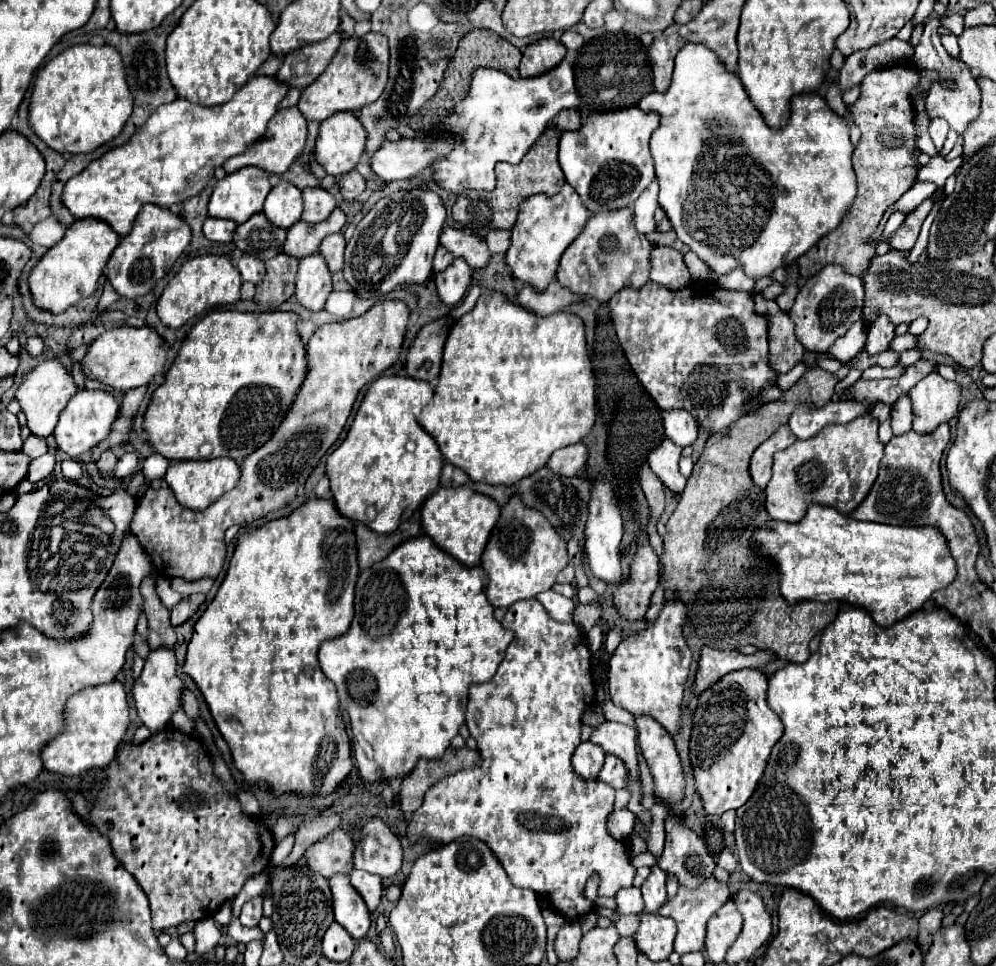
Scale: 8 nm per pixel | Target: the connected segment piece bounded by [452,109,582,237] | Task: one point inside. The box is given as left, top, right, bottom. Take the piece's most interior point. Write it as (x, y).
(539, 172)

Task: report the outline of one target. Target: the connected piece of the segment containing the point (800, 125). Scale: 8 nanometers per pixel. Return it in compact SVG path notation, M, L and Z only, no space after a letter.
M688 43L676 55L676 67L674 67L674 77L672 77L670 89L666 93L648 93L638 103L638 107L642 111L656 111L662 117L660 127L650 137L650 153L652 153L652 159L654 159L656 179L660 183L660 195L658 195L660 207L666 211L678 239L684 245L688 245L700 259L704 259L716 275L726 275L726 273L730 273L738 267L752 279L770 277L778 267L788 267L798 257L802 257L806 251L810 251L824 235L832 233L842 223L842 219L848 215L850 205L856 197L856 173L854 173L854 167L852 167L852 143L850 143L850 137L848 137L848 127L826 105L822 95L806 93L806 95L798 97L792 105L792 119L786 125L786 129L770 131L770 127L762 121L762 115L754 109L754 105L750 105L750 99L746 97L746 91L742 89L742 83L738 81L738 75L728 73L722 67L722 63L718 61L718 57L708 47Z

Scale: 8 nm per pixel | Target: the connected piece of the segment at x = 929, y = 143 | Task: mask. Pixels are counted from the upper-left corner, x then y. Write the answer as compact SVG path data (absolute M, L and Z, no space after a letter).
M928 131L922 132L920 135L920 139L918 139L918 145L920 145L920 149L922 149L922 153L928 153L928 155L938 155L940 151L934 147L934 143L932 139L930 139L930 135Z

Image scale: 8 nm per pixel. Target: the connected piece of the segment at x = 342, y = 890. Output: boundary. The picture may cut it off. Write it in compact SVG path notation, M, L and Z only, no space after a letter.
M332 877L330 889L336 921L348 931L350 937L354 937L354 941L364 939L370 929L370 911L366 909L358 891L350 885L350 877Z

